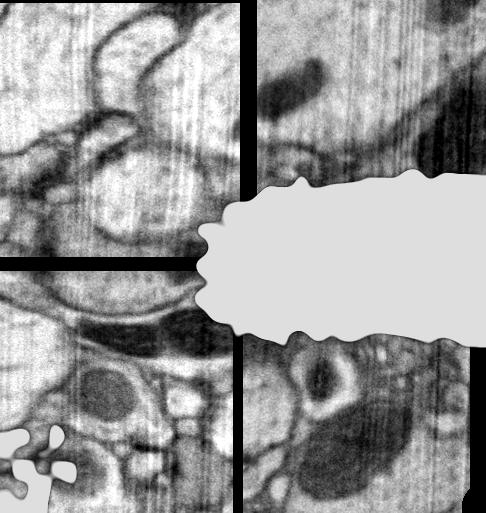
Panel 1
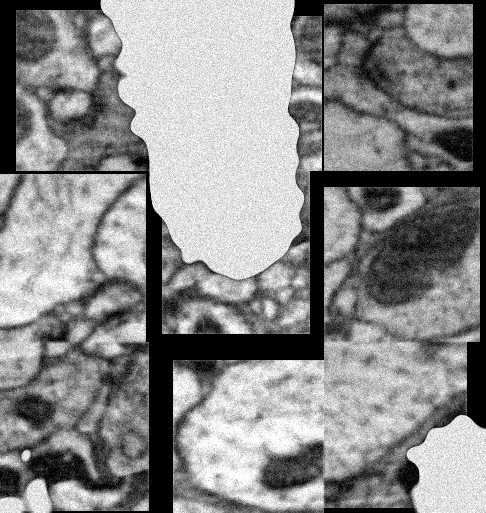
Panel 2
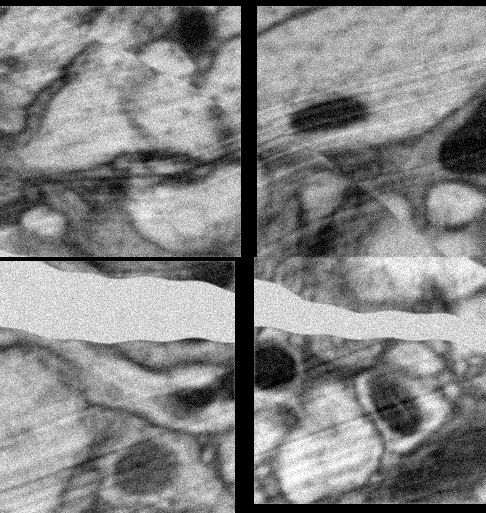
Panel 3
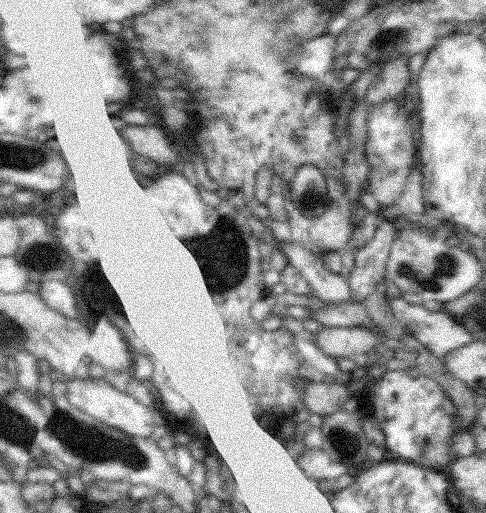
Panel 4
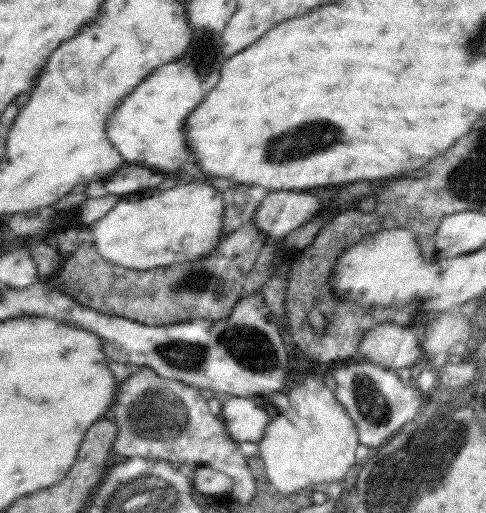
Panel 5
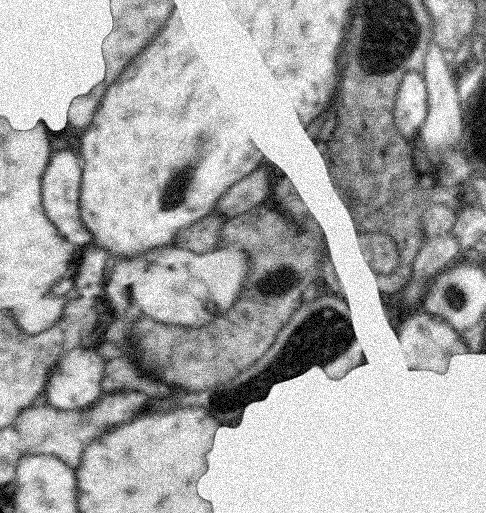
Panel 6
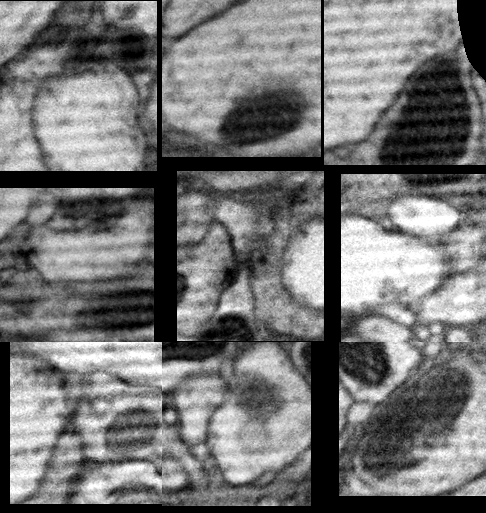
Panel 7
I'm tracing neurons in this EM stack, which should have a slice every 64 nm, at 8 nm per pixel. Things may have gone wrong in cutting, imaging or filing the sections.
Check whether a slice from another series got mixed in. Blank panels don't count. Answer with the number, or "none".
4

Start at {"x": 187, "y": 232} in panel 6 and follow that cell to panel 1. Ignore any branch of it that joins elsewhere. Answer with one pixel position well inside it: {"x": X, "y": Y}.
{"x": 225, "y": 180}

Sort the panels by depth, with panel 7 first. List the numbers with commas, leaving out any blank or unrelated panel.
7, 3, 5, 2, 1, 6

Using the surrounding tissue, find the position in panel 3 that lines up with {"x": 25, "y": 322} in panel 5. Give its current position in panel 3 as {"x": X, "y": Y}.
{"x": 16, "y": 349}

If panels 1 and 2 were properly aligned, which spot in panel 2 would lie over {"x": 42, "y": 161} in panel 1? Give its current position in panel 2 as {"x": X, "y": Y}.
{"x": 48, "y": 331}

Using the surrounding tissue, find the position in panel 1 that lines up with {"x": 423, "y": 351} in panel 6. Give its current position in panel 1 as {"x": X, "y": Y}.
{"x": 252, "y": 405}

